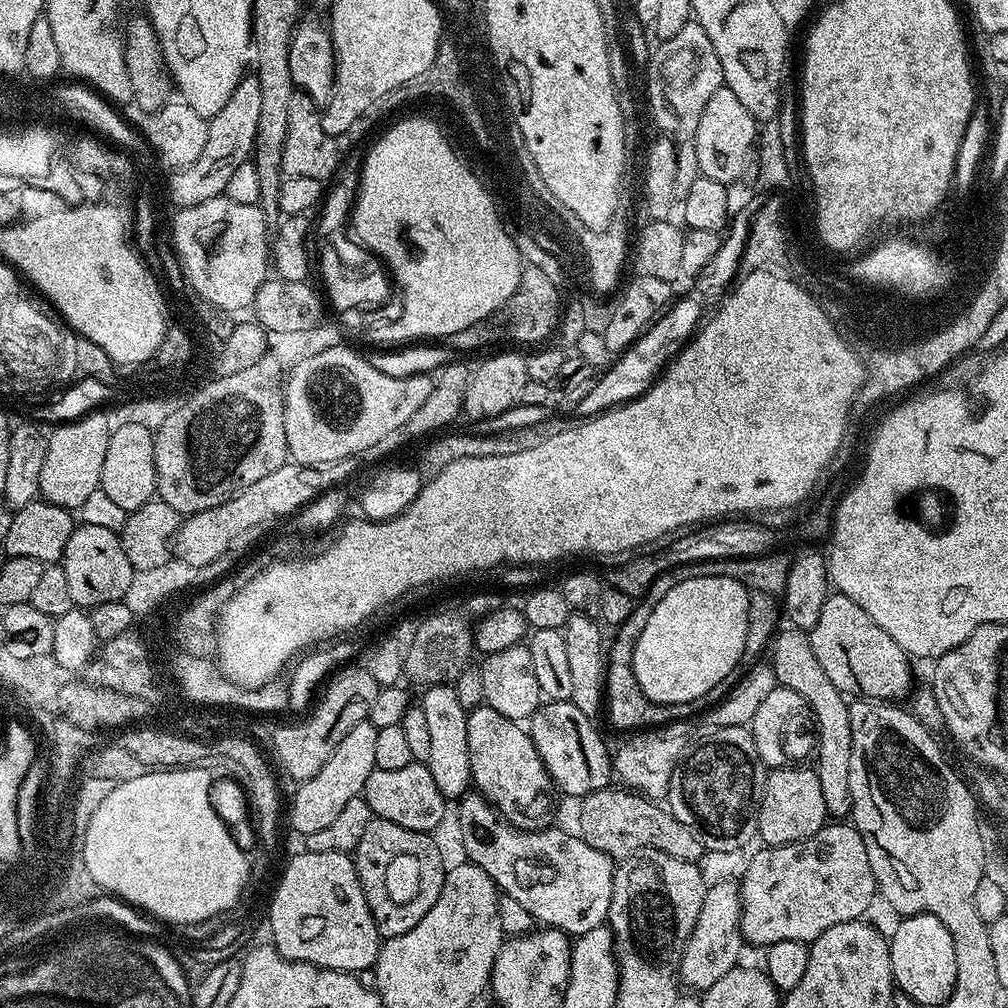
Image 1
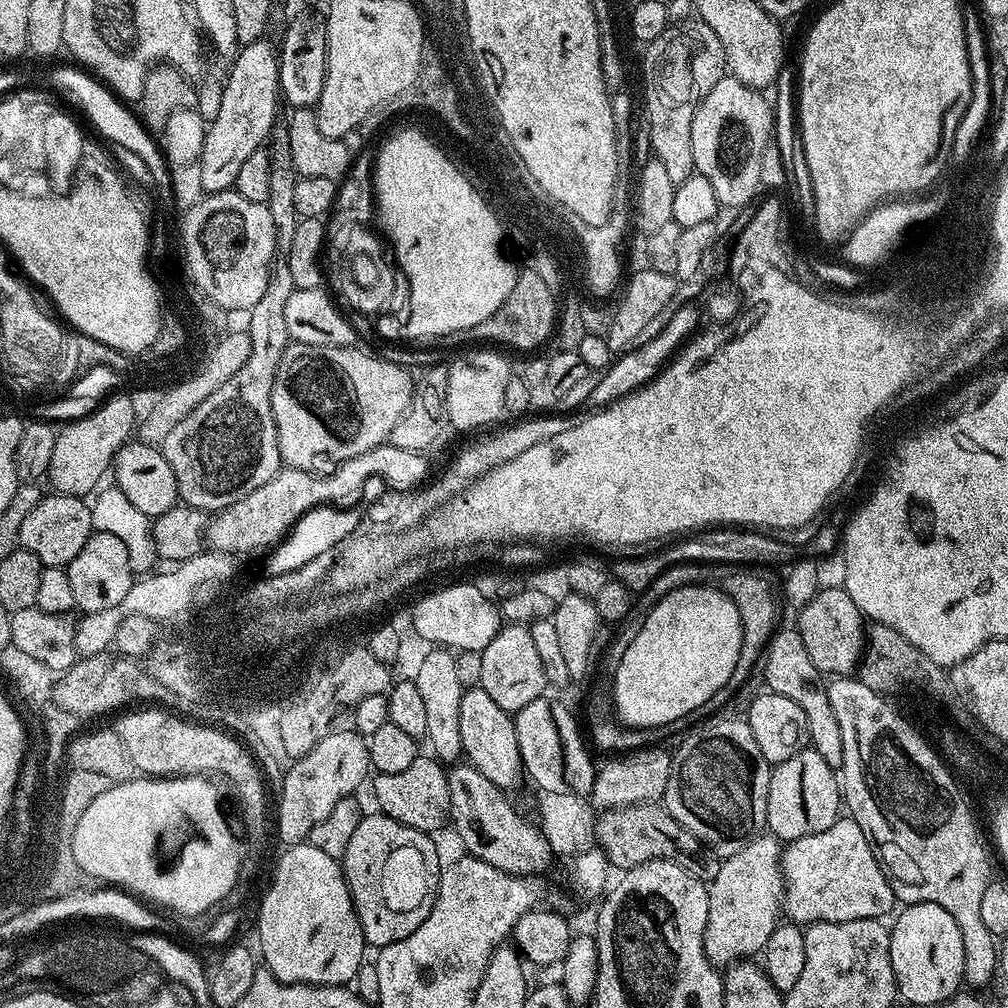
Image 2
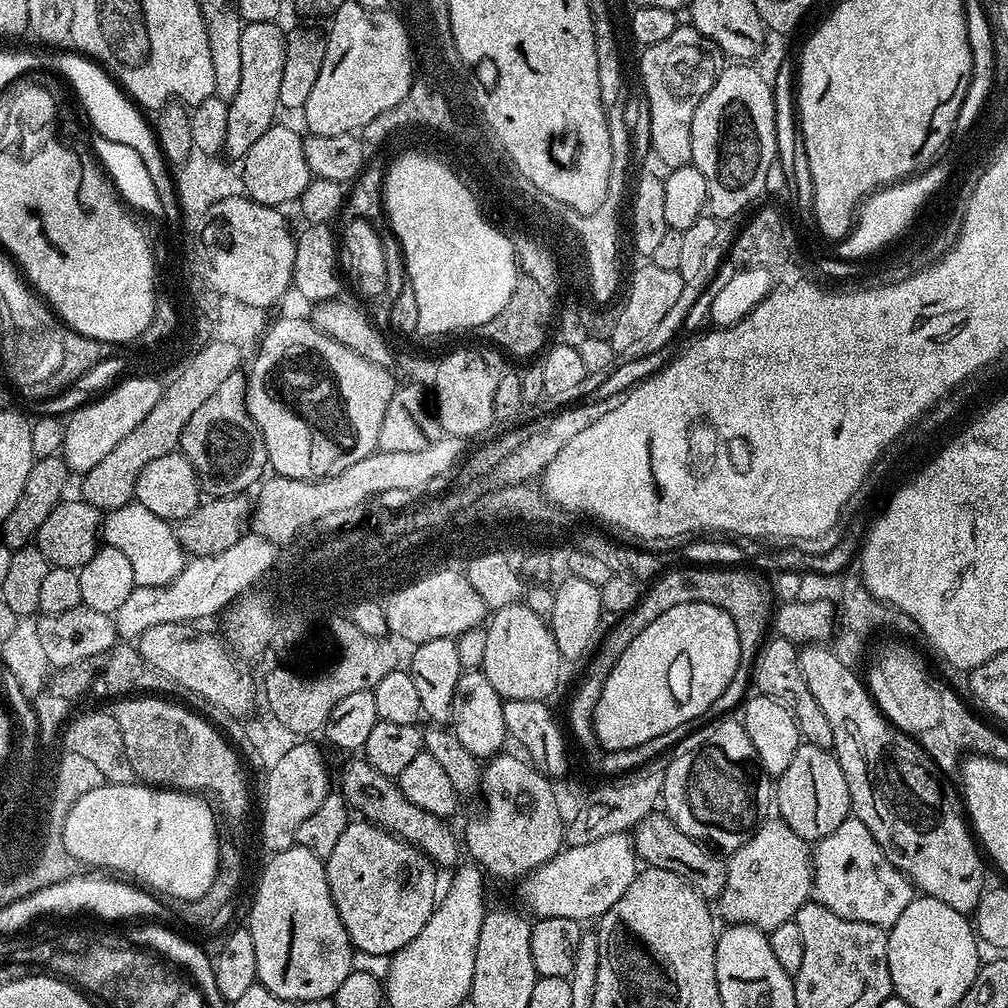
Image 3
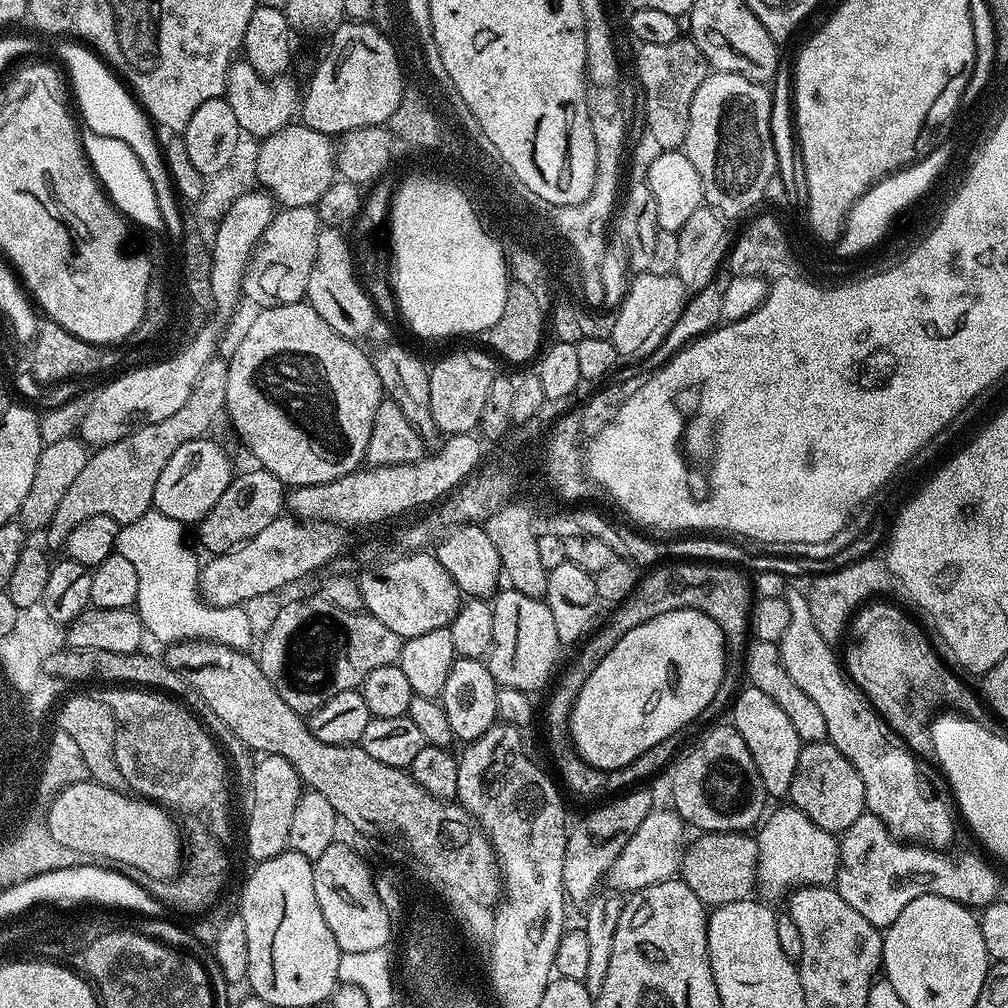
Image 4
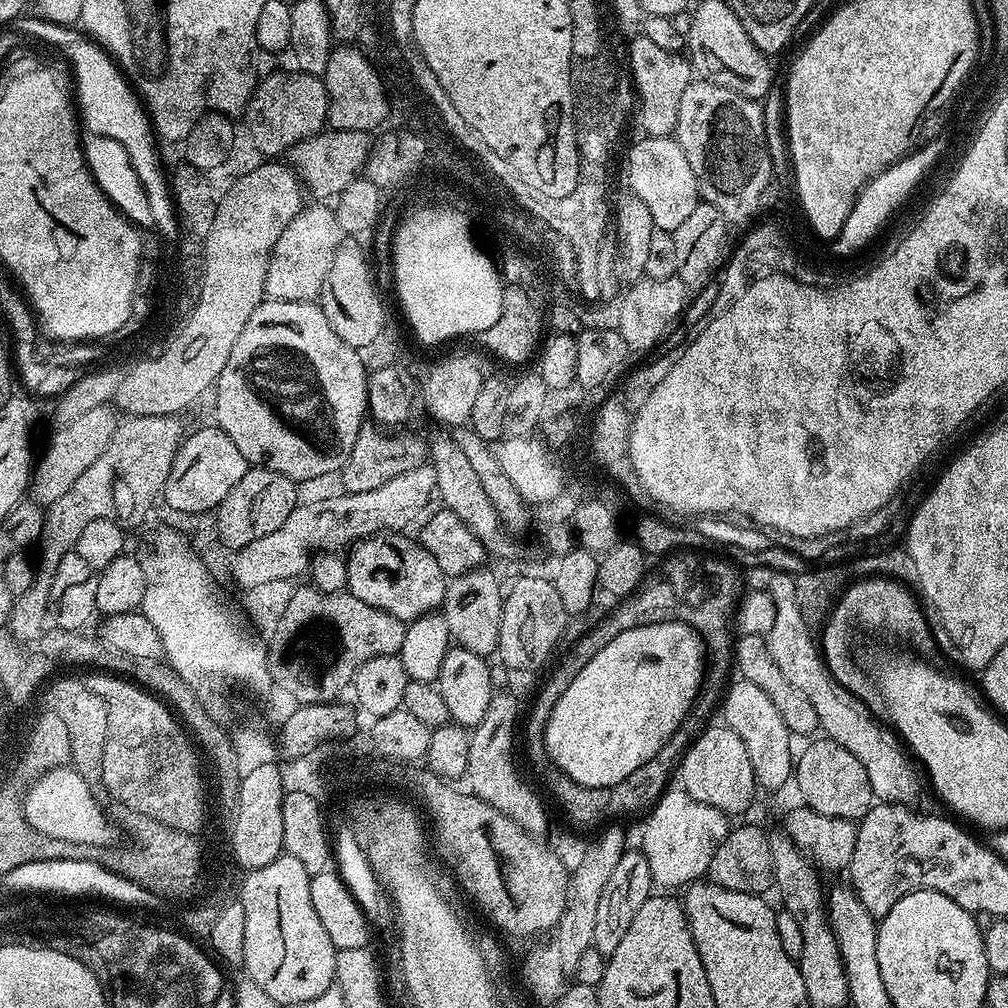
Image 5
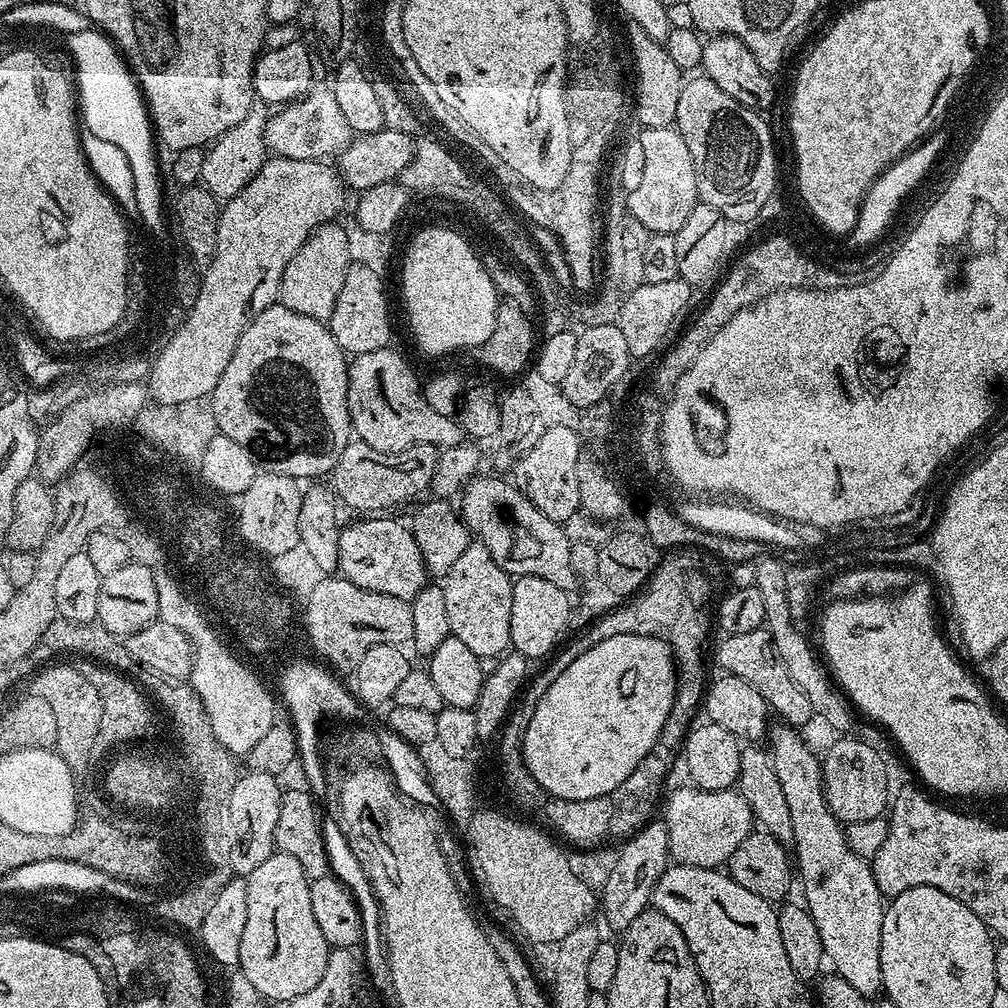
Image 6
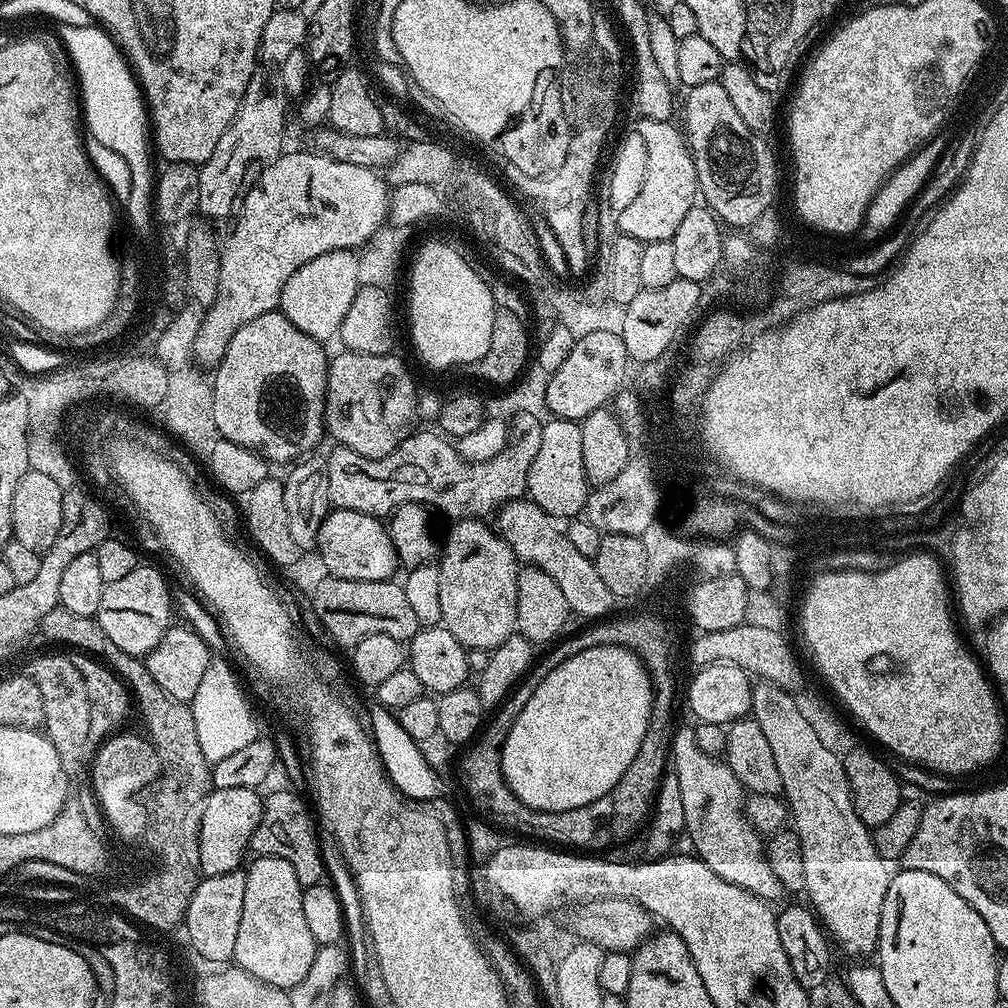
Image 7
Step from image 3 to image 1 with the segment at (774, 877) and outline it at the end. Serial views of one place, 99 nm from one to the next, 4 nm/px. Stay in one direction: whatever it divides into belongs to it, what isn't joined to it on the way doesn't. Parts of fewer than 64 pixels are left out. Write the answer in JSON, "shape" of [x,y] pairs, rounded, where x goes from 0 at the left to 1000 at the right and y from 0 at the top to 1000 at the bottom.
{"shape":[[[714,873],[707,881],[705,878],[696,891],[692,915],[681,935],[675,951],[674,971],[687,982],[708,978],[712,970],[724,966],[724,962],[735,955],[734,939],[739,939],[739,937],[738,930],[734,928],[734,883],[731,874]]]}

